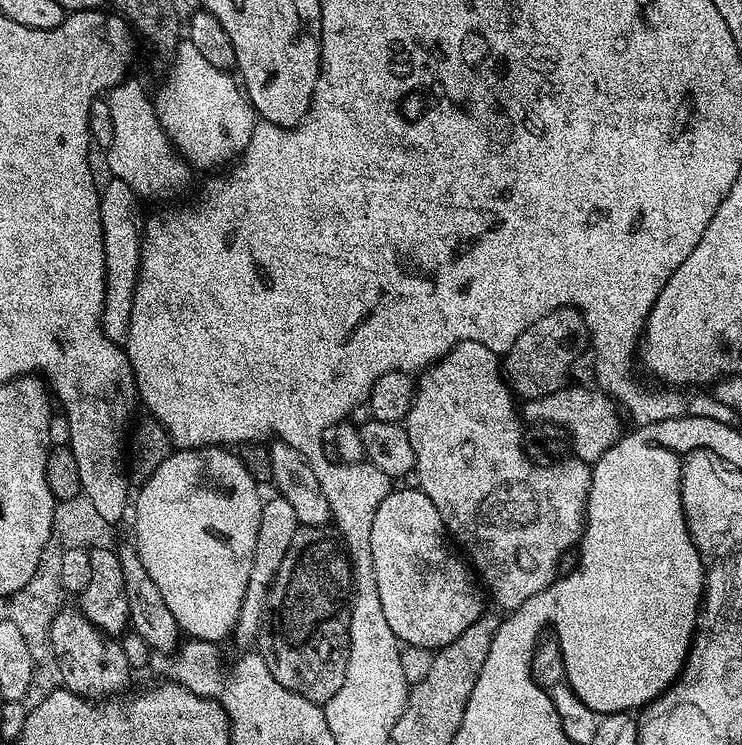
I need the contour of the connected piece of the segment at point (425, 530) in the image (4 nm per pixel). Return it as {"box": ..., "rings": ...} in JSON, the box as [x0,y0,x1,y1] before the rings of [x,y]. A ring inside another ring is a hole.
{"box":[370,487,486,648],"rings":[[[397,487],[378,506],[370,530],[374,578],[378,578],[378,598],[382,598],[386,622],[405,645],[444,648],[485,611],[486,596],[473,569],[463,559],[460,561],[448,544],[450,540],[434,502],[419,487]]]}

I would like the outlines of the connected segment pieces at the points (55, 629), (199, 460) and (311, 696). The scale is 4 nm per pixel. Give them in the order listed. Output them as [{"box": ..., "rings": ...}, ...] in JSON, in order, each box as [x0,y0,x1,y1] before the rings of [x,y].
[{"box":[49,607,132,698],"rings":[[[61,607],[54,618],[49,638],[63,687],[85,698],[112,698],[123,693],[120,691],[127,686],[132,668],[128,665],[123,646],[119,644],[121,641],[93,626],[79,607],[68,607]]]},{"box":[134,446,262,642],"rings":[[[213,446],[211,448],[186,448],[183,450],[173,451],[172,455],[167,456],[160,466],[154,470],[154,474],[149,477],[147,481],[139,485],[138,491],[134,496],[134,512],[136,508],[136,537],[134,537],[134,543],[138,554],[142,558],[142,566],[146,566],[147,572],[150,574],[150,578],[154,578],[154,583],[158,585],[158,590],[162,594],[162,599],[166,601],[167,608],[170,609],[170,614],[174,614],[174,622],[178,622],[181,633],[187,634],[194,639],[209,640],[215,642],[223,642],[227,636],[231,637],[236,631],[236,623],[238,622],[238,614],[242,610],[242,602],[246,598],[246,586],[250,582],[250,566],[254,566],[254,546],[258,542],[258,522],[260,521],[260,506],[262,503],[262,495],[260,496],[261,489],[256,483],[256,479],[250,474],[250,470],[246,470],[246,466],[241,462],[239,455],[235,451],[229,450],[224,446]]]},{"box":[254,526,352,705],"rings":[[[300,526],[294,534],[294,542],[290,542],[290,550],[286,550],[286,558],[282,558],[282,566],[278,566],[278,574],[268,591],[268,597],[264,603],[262,614],[262,626],[258,630],[254,644],[261,658],[269,667],[270,673],[286,688],[296,694],[308,698],[310,702],[325,705],[346,682],[346,670],[348,669],[348,651],[350,650],[350,614],[352,613],[352,563],[348,561],[348,550],[340,539],[338,531],[328,526]]]}]

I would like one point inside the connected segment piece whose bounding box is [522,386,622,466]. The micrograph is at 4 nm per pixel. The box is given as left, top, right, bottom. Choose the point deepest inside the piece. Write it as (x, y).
(591, 418)

